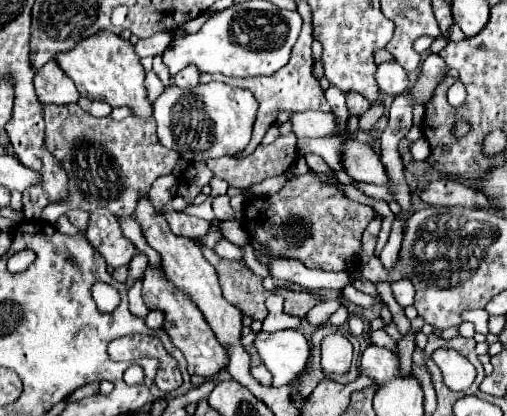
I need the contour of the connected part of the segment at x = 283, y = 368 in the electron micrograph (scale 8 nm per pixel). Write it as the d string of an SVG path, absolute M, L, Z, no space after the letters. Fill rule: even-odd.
M280 330L274 334L260 332L254 344L262 362L274 376L272 386L292 384L308 364L310 342L298 330Z

